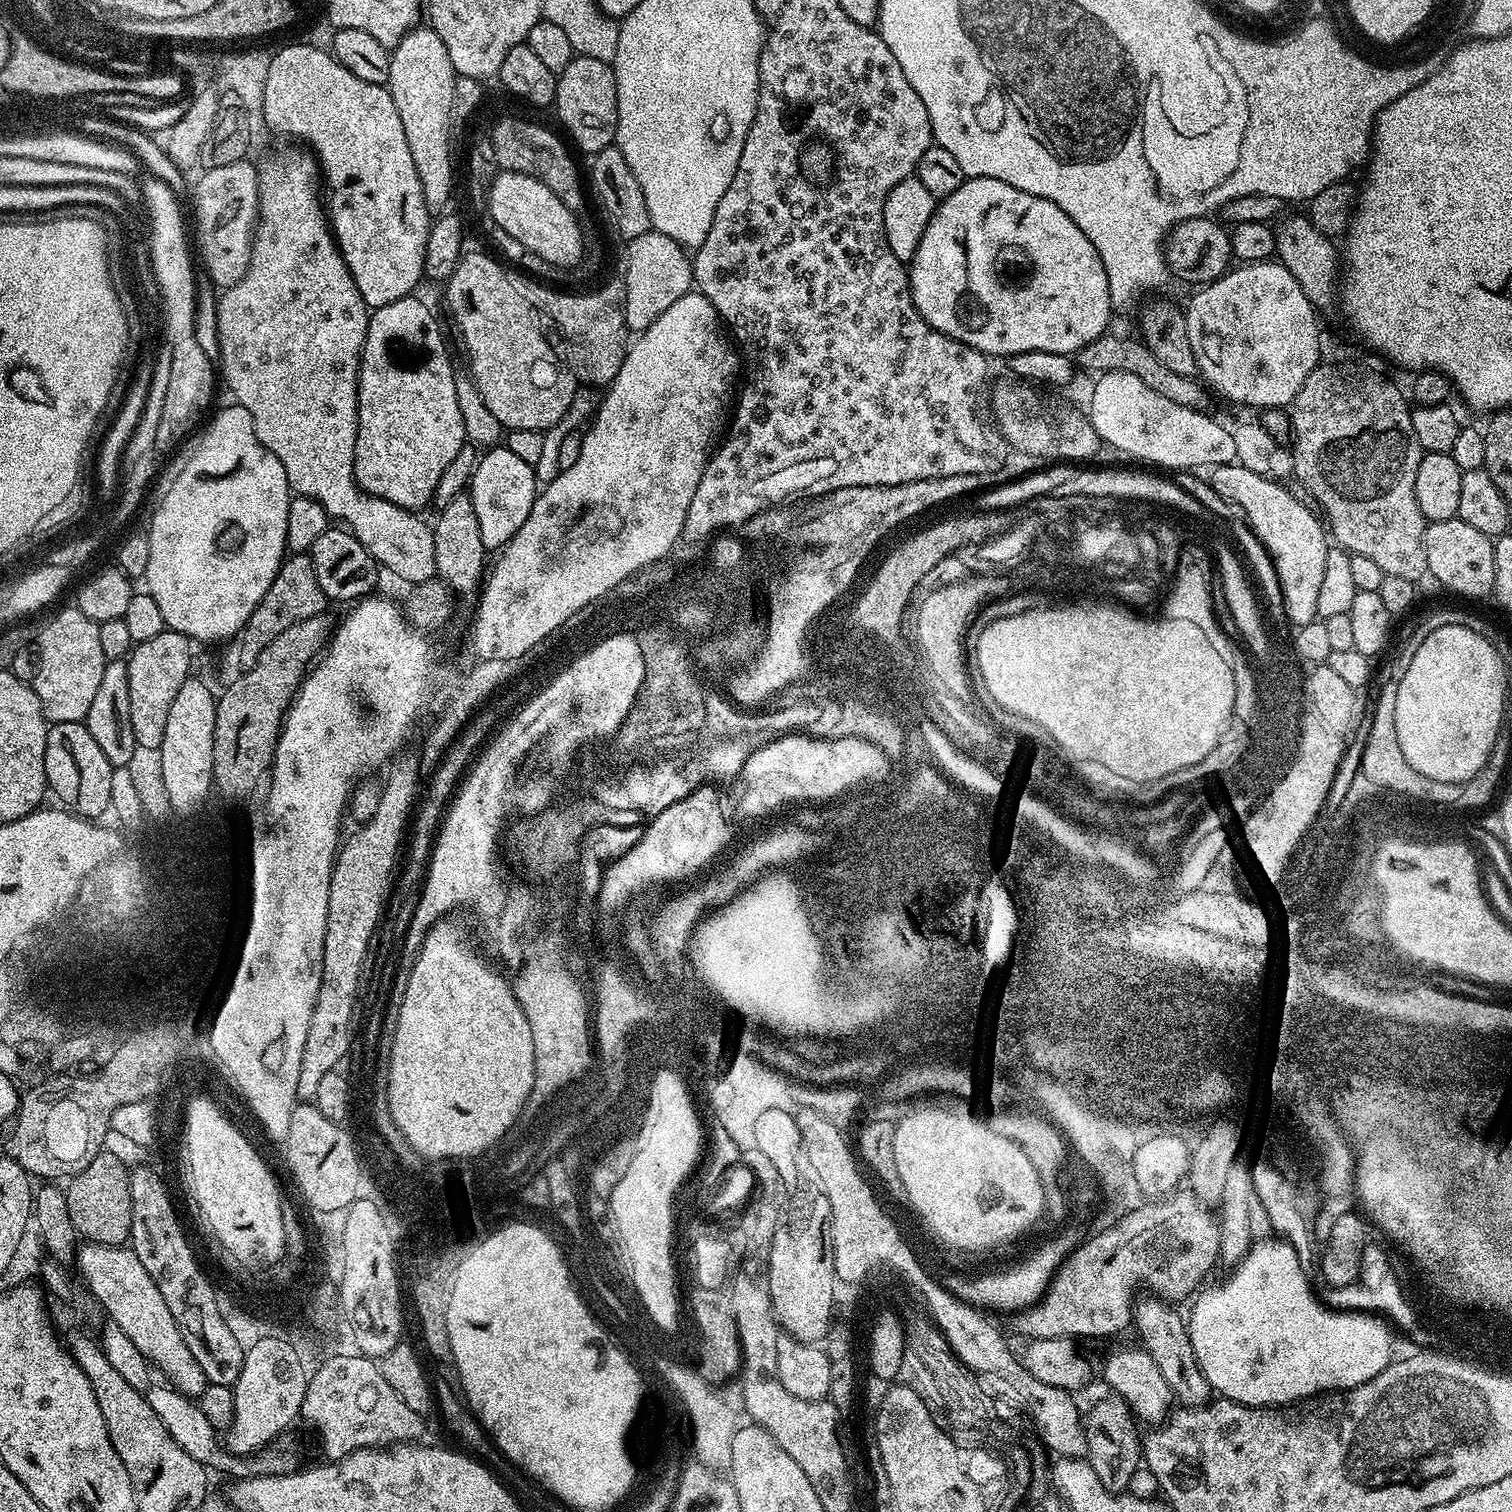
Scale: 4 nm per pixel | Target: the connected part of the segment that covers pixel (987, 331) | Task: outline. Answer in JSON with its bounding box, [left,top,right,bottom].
[907,176,1114,358]

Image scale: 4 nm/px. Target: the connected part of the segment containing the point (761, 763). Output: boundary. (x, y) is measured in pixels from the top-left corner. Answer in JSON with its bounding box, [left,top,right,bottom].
[740,732,892,816]

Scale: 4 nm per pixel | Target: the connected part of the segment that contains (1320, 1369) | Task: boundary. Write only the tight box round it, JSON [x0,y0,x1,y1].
[1187,1238,1394,1408]

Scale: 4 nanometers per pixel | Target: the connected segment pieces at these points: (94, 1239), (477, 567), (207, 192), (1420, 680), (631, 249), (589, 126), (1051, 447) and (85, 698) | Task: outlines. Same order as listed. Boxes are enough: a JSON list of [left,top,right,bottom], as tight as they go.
[[67,1151,132,1245],[431,494,486,597],[192,158,260,290],[1394,624,1508,786],[622,230,694,333],[554,55,618,154],[990,378,1096,462],[32,606,105,725]]

